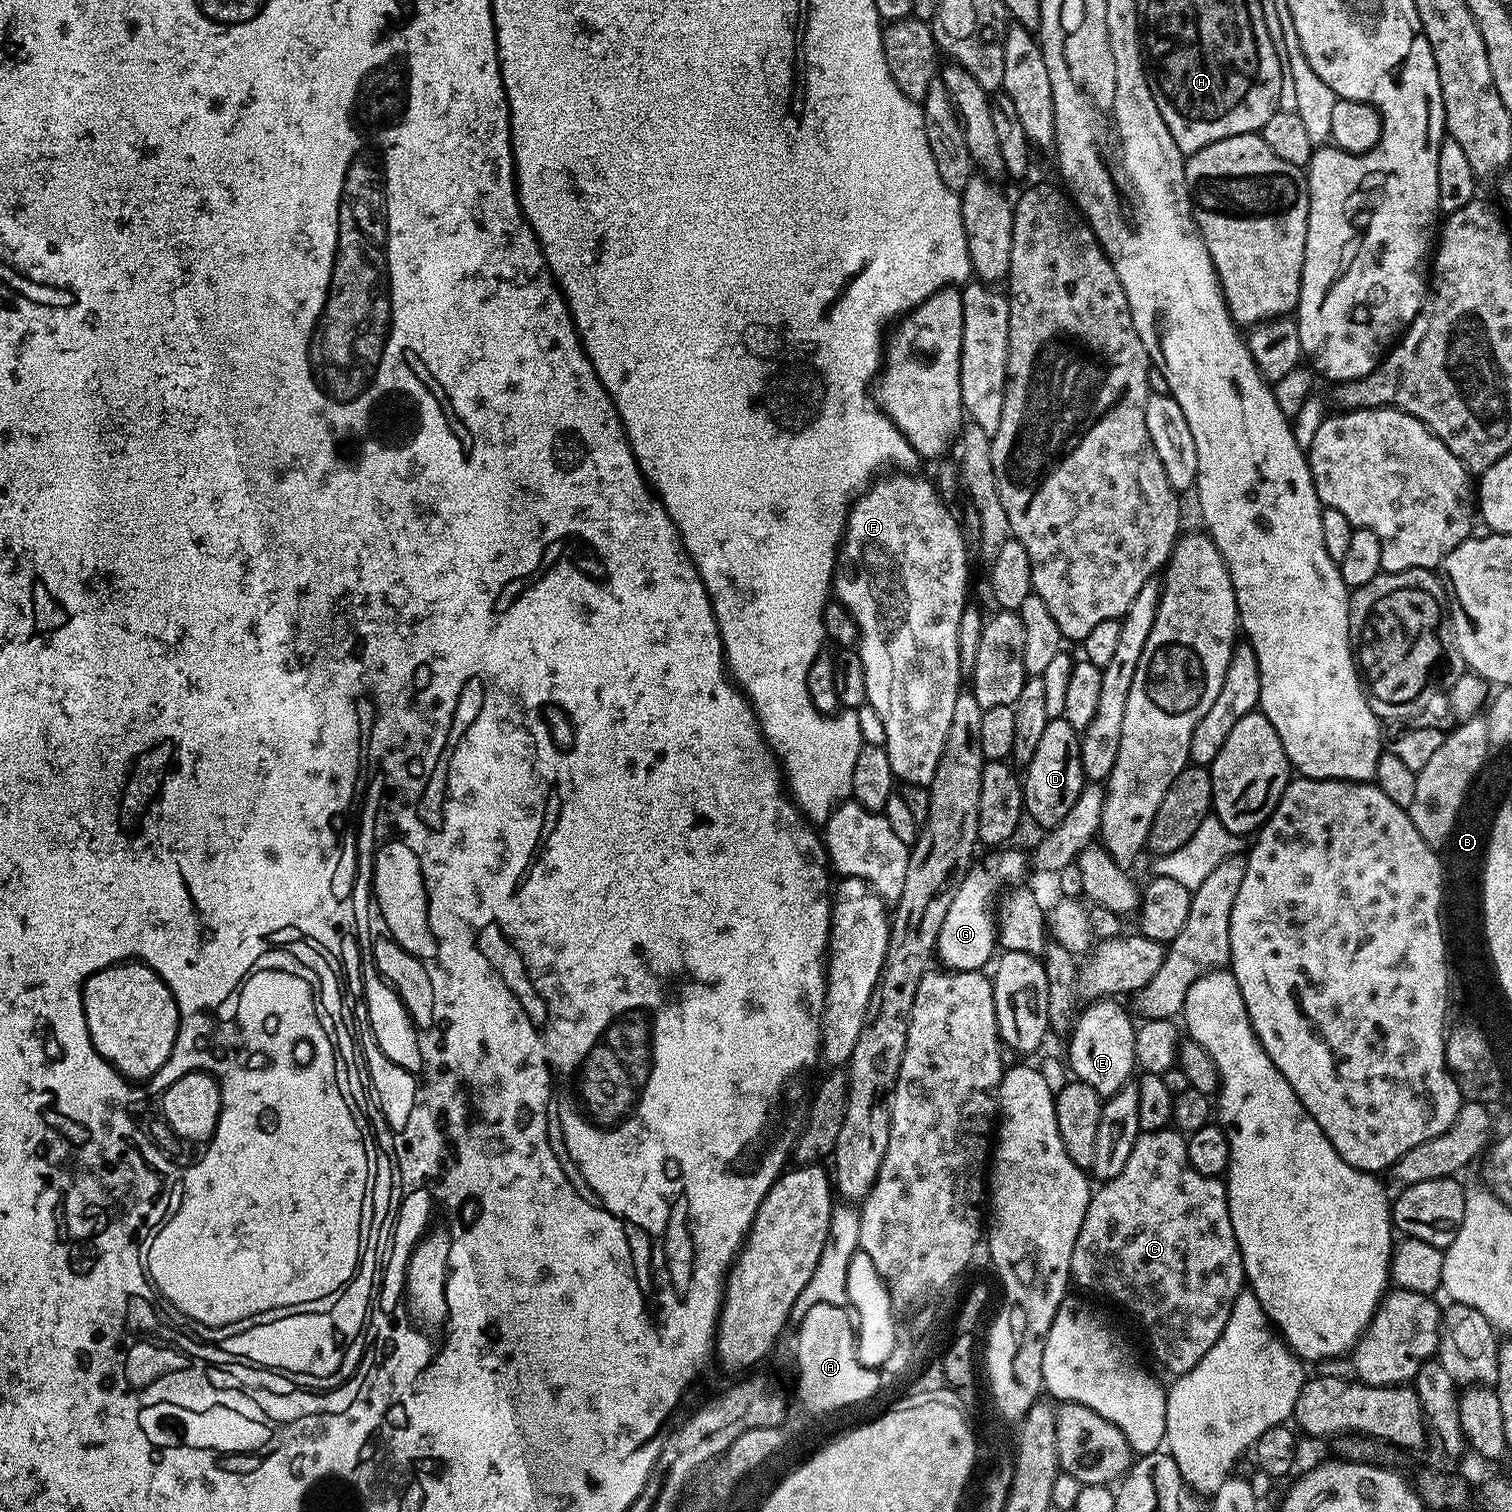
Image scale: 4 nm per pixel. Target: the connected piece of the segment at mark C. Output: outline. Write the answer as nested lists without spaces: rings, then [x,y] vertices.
[[[1171,1127],[1163,1128],[1157,1132],[1141,1132],[1140,1137],[1134,1142],[1134,1150],[1130,1150],[1130,1158],[1126,1158],[1126,1166],[1122,1166],[1122,1174],[1113,1180],[1105,1180],[1092,1193],[1091,1200],[1088,1201],[1086,1218],[1082,1218],[1082,1230],[1078,1230],[1078,1242],[1074,1242],[1074,1254],[1070,1254],[1071,1279],[1076,1280],[1084,1288],[1089,1288],[1092,1292],[1101,1292],[1104,1296],[1109,1296],[1116,1304],[1121,1304],[1138,1323],[1144,1327],[1144,1332],[1148,1335],[1148,1344],[1152,1347],[1152,1352],[1156,1355],[1156,1360],[1165,1368],[1172,1372],[1173,1377],[1189,1372],[1222,1338],[1222,1330],[1226,1330],[1226,1322],[1230,1318],[1230,1310],[1238,1298],[1238,1294],[1245,1287],[1244,1263],[1238,1242],[1234,1238],[1234,1226],[1230,1222],[1228,1213],[1228,1190],[1223,1179],[1215,1176],[1203,1176],[1190,1166],[1188,1157],[1188,1141],[1179,1131]]]

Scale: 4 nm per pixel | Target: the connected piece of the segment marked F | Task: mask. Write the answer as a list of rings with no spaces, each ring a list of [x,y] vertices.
[[[896,470],[891,474],[881,475],[852,501],[848,510],[848,521],[844,527],[844,536],[840,540],[840,550],[836,554],[836,566],[832,569],[832,592],[835,599],[845,604],[860,631],[858,651],[862,658],[862,666],[866,674],[866,694],[874,710],[882,718],[886,730],[884,749],[888,751],[890,766],[897,781],[904,784],[927,786],[934,778],[934,770],[938,770],[938,762],[942,758],[942,750],[946,746],[946,734],[950,730],[950,718],[954,714],[954,702],[962,690],[960,663],[958,662],[958,626],[962,622],[968,600],[968,544],[964,541],[965,529],[961,521],[952,517],[949,506],[935,483],[924,476],[912,476],[911,471]]]

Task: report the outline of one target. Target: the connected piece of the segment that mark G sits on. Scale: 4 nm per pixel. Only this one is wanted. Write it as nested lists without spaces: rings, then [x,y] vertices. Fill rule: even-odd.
[[[1004,846],[999,850],[992,850],[984,861],[973,863],[964,881],[958,886],[954,894],[954,902],[950,902],[950,911],[942,921],[942,930],[938,930],[938,942],[934,953],[937,961],[941,960],[945,969],[953,972],[979,972],[987,969],[993,959],[992,951],[997,951],[996,939],[997,921],[994,919],[994,909],[1001,895],[1000,887],[1009,880],[1009,885],[1021,883],[1024,871],[1029,871],[1030,860],[1023,856],[1013,846]],[[997,895],[997,896],[996,896]],[[992,956],[992,957],[991,957]]]

